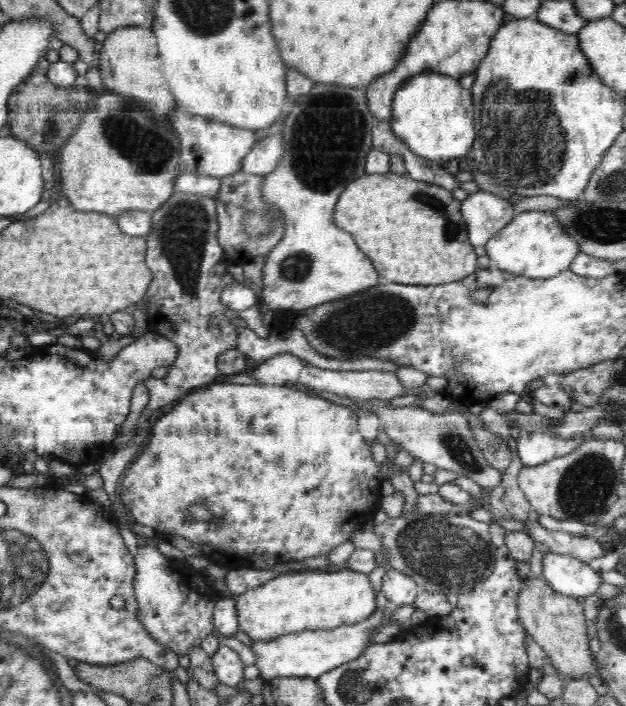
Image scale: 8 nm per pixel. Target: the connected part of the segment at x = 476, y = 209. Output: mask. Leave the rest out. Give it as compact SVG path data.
M471 192L462 201L462 206L468 238L474 247L485 246L516 215L508 199L490 192Z

